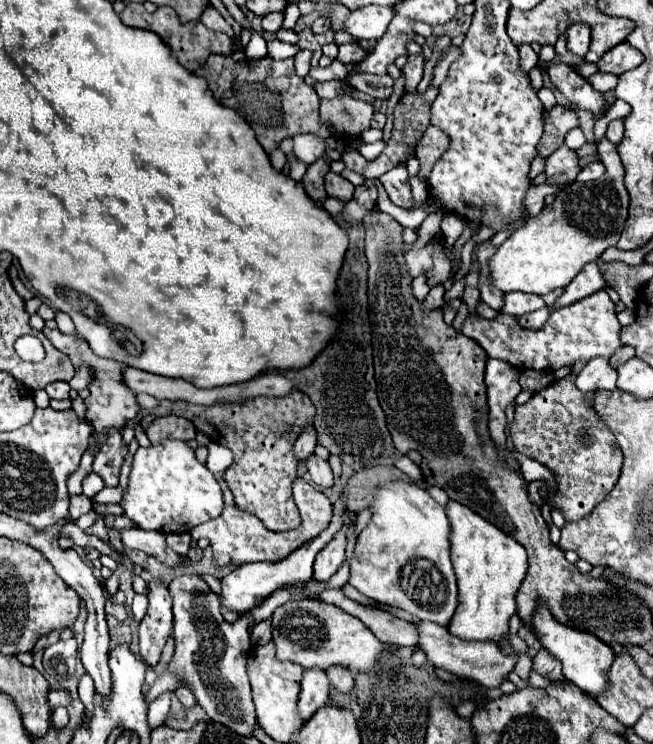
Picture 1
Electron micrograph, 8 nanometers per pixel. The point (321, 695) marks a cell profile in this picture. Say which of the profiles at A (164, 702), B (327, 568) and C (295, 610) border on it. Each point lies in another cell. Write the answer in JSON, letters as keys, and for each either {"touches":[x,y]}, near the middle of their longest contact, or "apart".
{"A":"apart","B":"apart","C":{"touches":[315,667]}}

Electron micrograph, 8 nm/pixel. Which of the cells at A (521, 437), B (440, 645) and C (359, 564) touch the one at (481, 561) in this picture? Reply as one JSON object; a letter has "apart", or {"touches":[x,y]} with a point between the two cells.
{"A":"apart","B":{"touches":[469,640]},"C":{"touches":[452,565]}}

